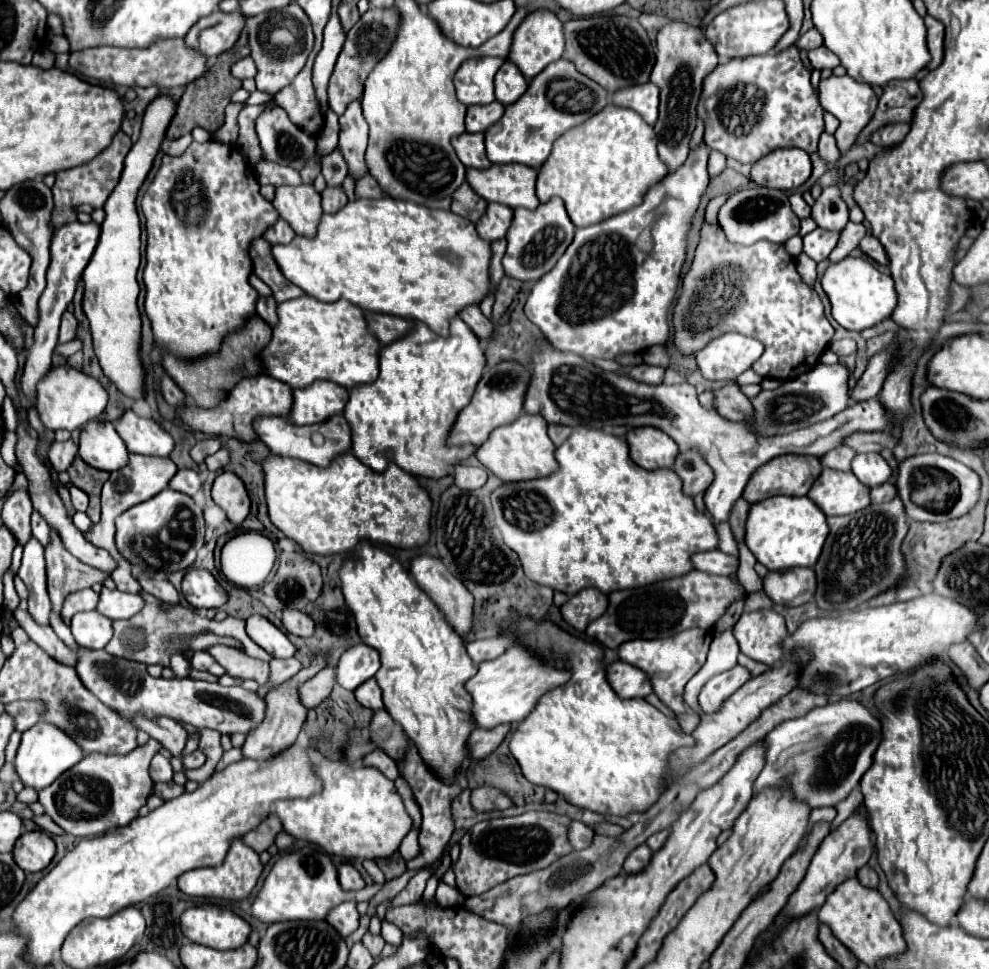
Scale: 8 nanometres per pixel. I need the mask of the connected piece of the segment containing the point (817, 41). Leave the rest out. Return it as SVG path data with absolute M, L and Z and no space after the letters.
M810 28L806 34L802 34L796 42L798 48L804 48L804 50L814 50L818 46L822 46L824 40L822 40L822 34L816 30L816 28Z

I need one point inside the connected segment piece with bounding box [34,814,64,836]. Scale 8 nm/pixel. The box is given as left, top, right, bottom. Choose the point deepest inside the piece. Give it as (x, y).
(44, 822)

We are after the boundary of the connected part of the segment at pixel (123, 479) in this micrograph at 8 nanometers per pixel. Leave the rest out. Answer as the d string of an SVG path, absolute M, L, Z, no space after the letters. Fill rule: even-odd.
M130 454L130 460L124 468L110 472L108 482L102 488L102 518L98 524L92 524L90 532L84 532L84 538L88 538L88 542L92 542L94 546L106 548L118 562L122 562L124 558L118 554L116 546L114 546L114 520L128 508L132 508L134 504L140 504L144 500L150 500L152 496L156 496L160 490L164 490L170 482L170 478L176 474L176 464L170 458L156 458L156 456L142 456L142 454Z

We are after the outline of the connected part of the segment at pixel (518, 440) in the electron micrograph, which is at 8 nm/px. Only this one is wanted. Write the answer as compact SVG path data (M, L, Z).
M524 412L516 422L490 432L488 440L478 448L476 458L502 482L520 482L540 476L546 478L548 474L554 474L558 470L558 462L554 458L556 446L548 438L546 428L548 424L542 416L532 416Z

